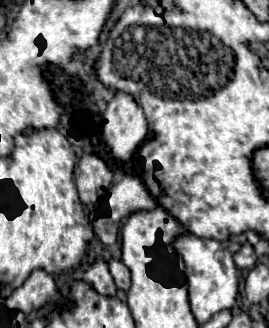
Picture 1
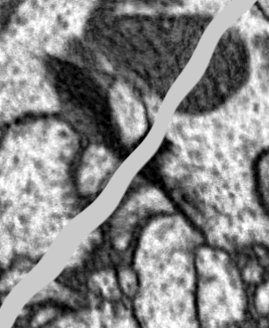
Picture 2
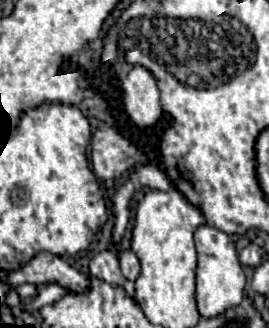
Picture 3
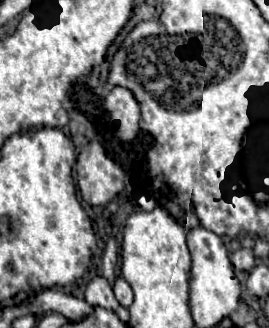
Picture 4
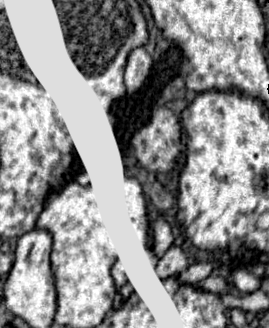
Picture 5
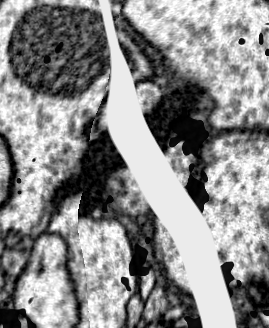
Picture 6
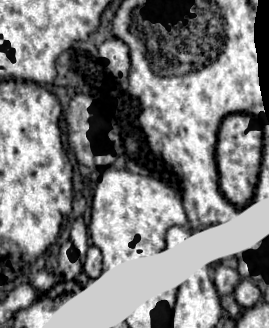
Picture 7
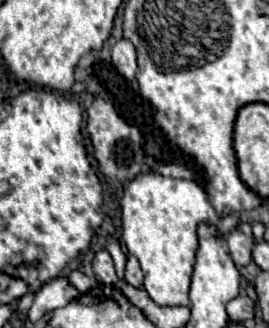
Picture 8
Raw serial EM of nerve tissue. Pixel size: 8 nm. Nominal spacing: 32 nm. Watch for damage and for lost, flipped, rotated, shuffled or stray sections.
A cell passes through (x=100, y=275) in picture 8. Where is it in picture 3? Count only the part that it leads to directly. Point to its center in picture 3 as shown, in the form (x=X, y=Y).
(x=106, y=266)

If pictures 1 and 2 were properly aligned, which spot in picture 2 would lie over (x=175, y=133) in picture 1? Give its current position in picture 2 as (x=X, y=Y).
(x=186, y=146)

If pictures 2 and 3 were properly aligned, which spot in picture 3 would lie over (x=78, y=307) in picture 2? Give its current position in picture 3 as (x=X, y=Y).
(x=80, y=288)

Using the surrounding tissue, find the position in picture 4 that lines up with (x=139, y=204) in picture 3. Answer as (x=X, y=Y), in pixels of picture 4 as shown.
(x=126, y=228)

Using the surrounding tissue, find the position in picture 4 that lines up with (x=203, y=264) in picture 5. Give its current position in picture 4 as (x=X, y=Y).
(x=70, y=301)

